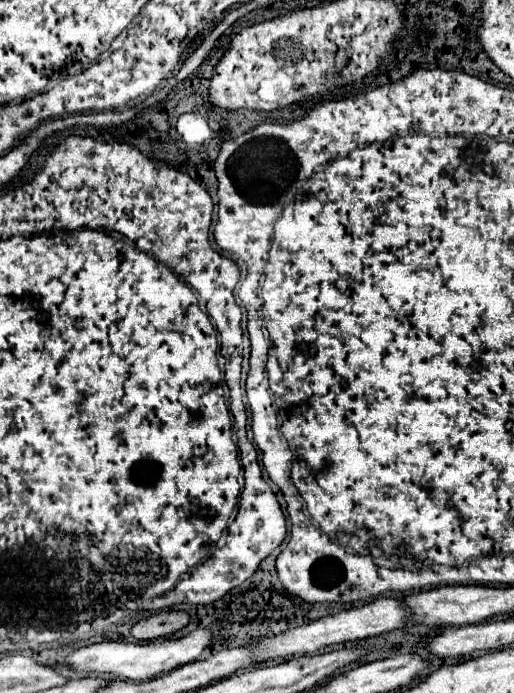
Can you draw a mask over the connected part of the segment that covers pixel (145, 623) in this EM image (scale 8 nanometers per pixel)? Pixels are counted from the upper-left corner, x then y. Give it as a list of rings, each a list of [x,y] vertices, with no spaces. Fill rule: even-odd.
[[[162,611],[162,613],[150,615],[142,621],[138,621],[130,629],[130,635],[138,641],[168,637],[168,635],[180,631],[184,625],[188,625],[188,621],[190,621],[190,617],[184,611]]]

